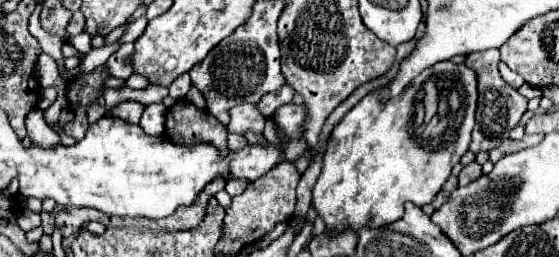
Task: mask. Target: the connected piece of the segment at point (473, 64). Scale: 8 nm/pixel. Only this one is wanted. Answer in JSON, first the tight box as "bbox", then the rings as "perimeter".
{"bbox":[465,51,527,151],"perimeter":[[[479,51],[467,55],[465,65],[475,69],[477,79],[479,79],[479,101],[477,101],[477,119],[475,119],[475,129],[473,129],[473,141],[471,141],[471,151],[491,151],[495,145],[501,145],[507,137],[509,131],[519,123],[521,115],[527,111],[527,99],[521,97],[515,89],[511,89],[499,75],[497,71],[497,61],[499,61],[499,51]]]}

